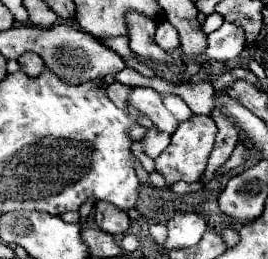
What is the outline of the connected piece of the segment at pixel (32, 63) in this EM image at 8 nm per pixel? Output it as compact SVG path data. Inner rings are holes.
M25 52L25 54L21 54L17 62L19 62L21 70L23 70L23 72L27 72L27 74L31 74L31 76L41 74L41 70L45 68L43 58L41 58L39 54L35 54L35 52Z

